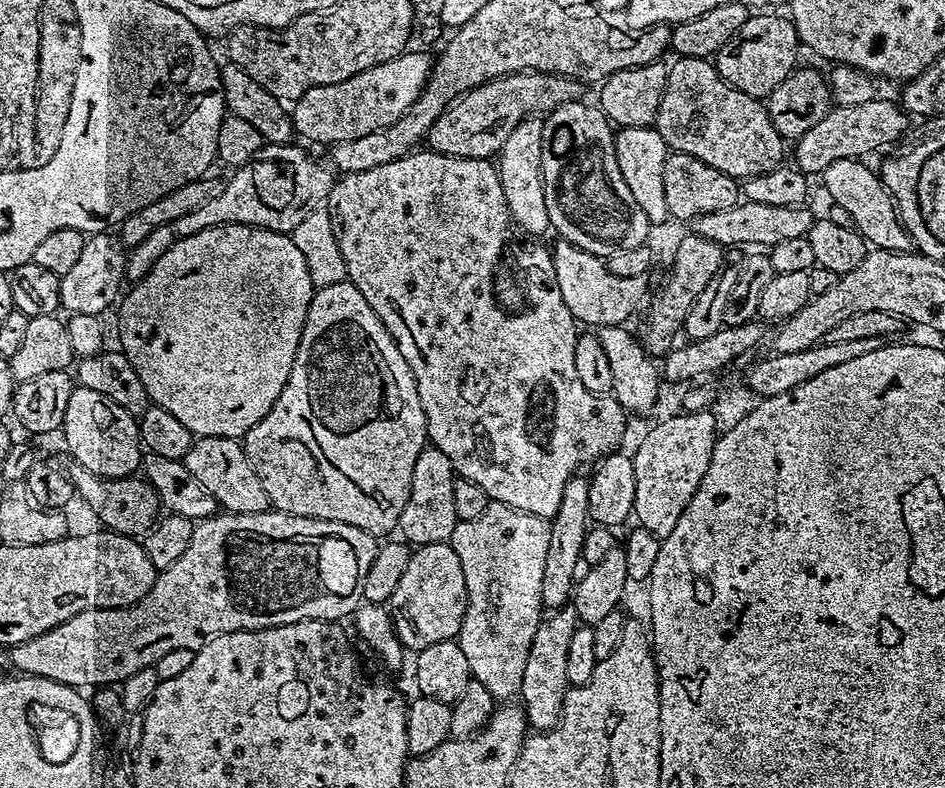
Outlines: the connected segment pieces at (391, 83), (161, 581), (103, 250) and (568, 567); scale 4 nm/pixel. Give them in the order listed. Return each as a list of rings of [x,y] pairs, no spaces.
[[[405,50],[401,56],[390,58],[390,62],[382,62],[370,70],[362,70],[362,74],[354,74],[354,78],[346,78],[346,82],[334,82],[326,86],[314,86],[302,94],[300,100],[291,105],[290,115],[292,127],[297,133],[300,132],[308,140],[317,140],[320,144],[331,146],[343,140],[362,138],[362,134],[374,134],[374,130],[390,126],[414,106],[414,102],[422,94],[425,84],[428,82],[428,75],[432,72],[434,63],[433,57],[427,51]]]
[[[269,510],[258,514],[242,514],[233,512],[231,514],[217,514],[209,520],[202,520],[196,524],[194,534],[190,538],[190,546],[182,550],[182,558],[174,562],[169,568],[163,569],[157,575],[154,586],[137,604],[131,608],[95,608],[74,614],[66,622],[54,626],[54,630],[46,630],[46,634],[38,634],[38,638],[30,638],[21,644],[11,645],[8,660],[17,668],[17,673],[26,676],[44,676],[47,680],[53,680],[59,684],[69,684],[77,690],[88,690],[84,688],[99,689],[101,686],[119,686],[124,683],[130,674],[138,674],[138,670],[151,668],[156,665],[158,658],[169,650],[182,650],[200,648],[206,641],[214,636],[230,634],[231,632],[257,632],[263,628],[277,628],[283,624],[293,624],[303,620],[327,620],[329,622],[343,621],[343,616],[351,617],[356,609],[361,607],[364,600],[364,587],[366,586],[366,574],[370,574],[370,562],[374,562],[376,549],[378,547],[377,537],[369,532],[358,530],[354,526],[346,526],[342,522],[333,520],[315,520],[309,516],[291,516],[288,512],[277,512]]]
[[[103,231],[89,235],[82,246],[82,254],[78,257],[78,263],[60,277],[60,306],[65,313],[99,317],[112,303],[113,305],[117,303],[121,295],[120,280],[125,279],[126,249],[115,235],[108,235],[112,234]]]
[[[587,475],[572,476],[570,482],[566,484],[566,490],[562,490],[562,503],[558,505],[558,510],[550,518],[550,546],[546,550],[546,566],[542,569],[542,586],[540,587],[540,603],[548,610],[565,607],[571,601],[578,573],[582,568],[582,542],[590,527],[588,482]]]

